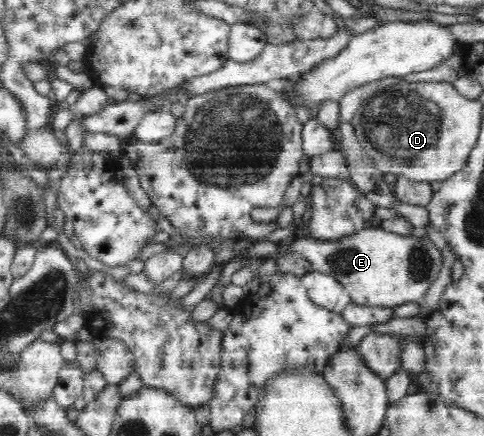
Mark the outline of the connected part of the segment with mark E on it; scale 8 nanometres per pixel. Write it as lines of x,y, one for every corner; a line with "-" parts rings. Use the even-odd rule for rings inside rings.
367,229
339,242
297,238
289,249
302,254
316,272
335,278
360,308
394,311
405,304
419,305
441,276
441,253
428,238
399,237
383,230

